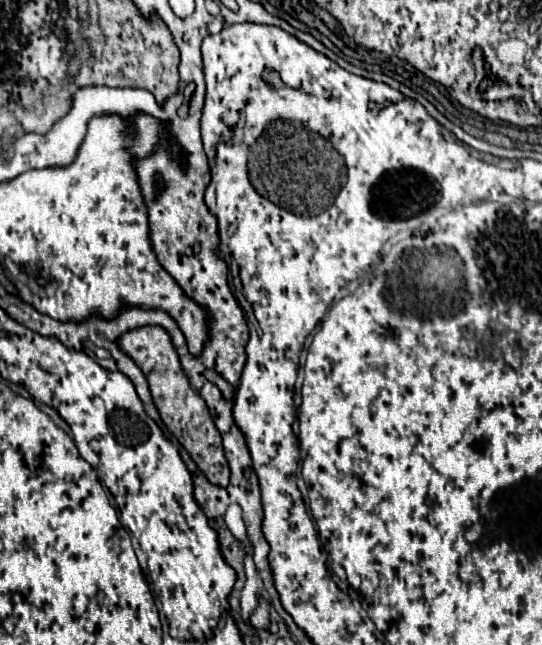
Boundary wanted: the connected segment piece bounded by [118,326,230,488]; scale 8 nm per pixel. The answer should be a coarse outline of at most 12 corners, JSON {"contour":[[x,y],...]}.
{"contour":[[146,326],[118,346],[144,372],[164,426],[226,488],[220,432],[170,336]]}

